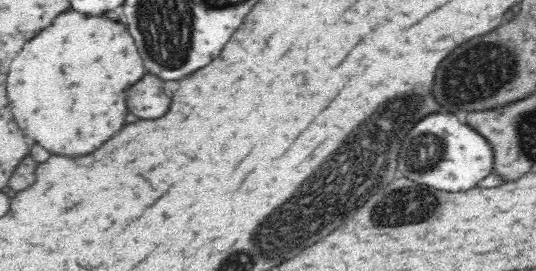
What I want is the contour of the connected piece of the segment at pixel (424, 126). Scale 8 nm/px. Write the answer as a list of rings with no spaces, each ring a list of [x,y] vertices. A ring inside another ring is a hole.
[[[429,114],[421,122],[417,122],[409,132],[407,140],[403,140],[403,150],[399,152],[399,172],[405,178],[411,178],[419,184],[431,188],[447,190],[447,192],[463,192],[475,188],[480,180],[491,174],[494,154],[490,144],[473,128],[459,122],[453,114]]]

